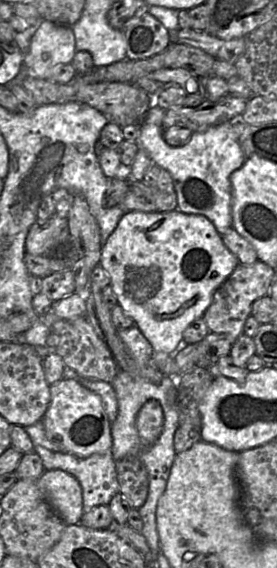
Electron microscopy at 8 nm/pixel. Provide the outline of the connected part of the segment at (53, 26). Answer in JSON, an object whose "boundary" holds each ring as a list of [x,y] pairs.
{"boundary":[[[43,20],[33,34],[28,52],[23,57],[29,76],[48,80],[53,70],[71,63],[75,53],[72,28]]]}

